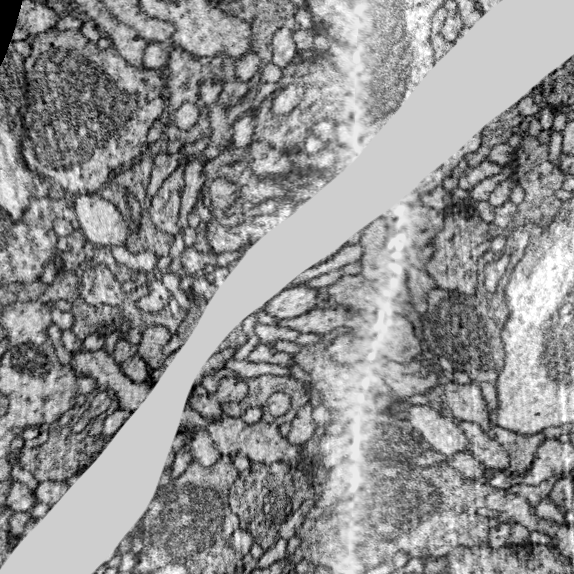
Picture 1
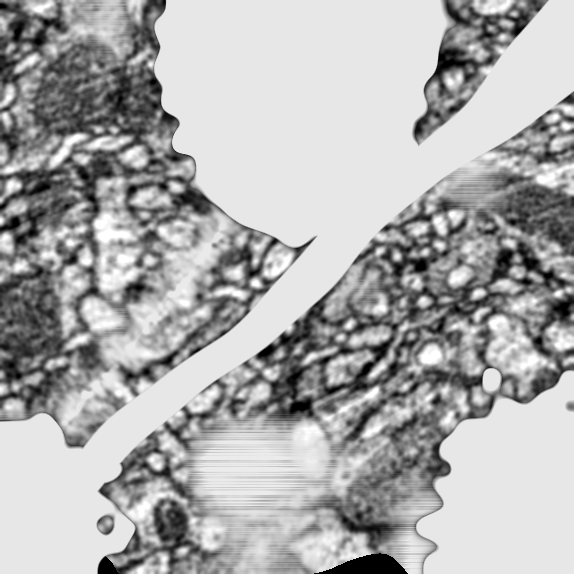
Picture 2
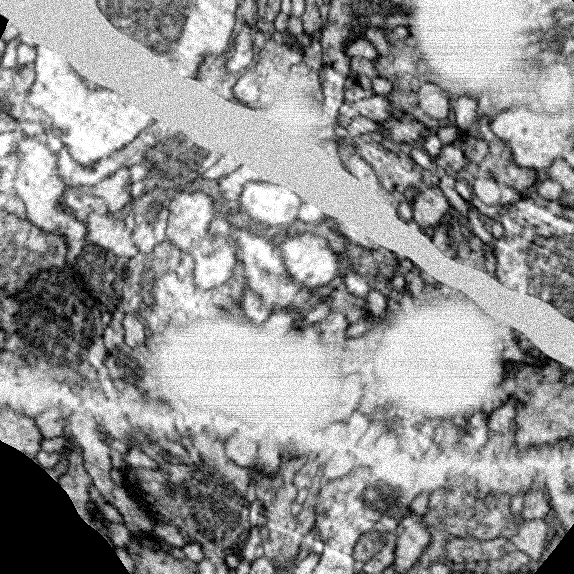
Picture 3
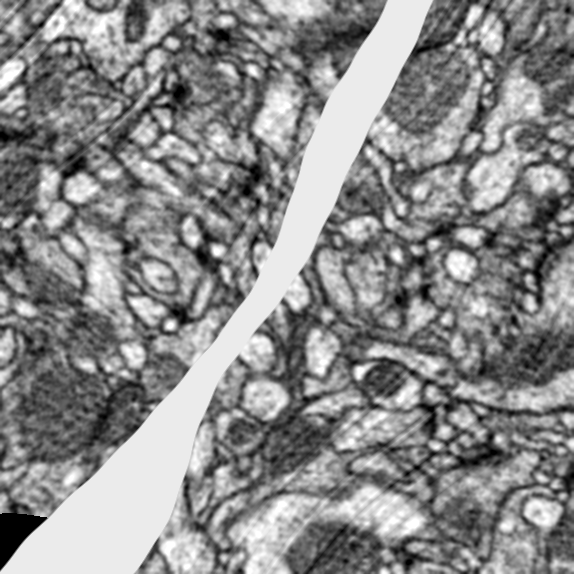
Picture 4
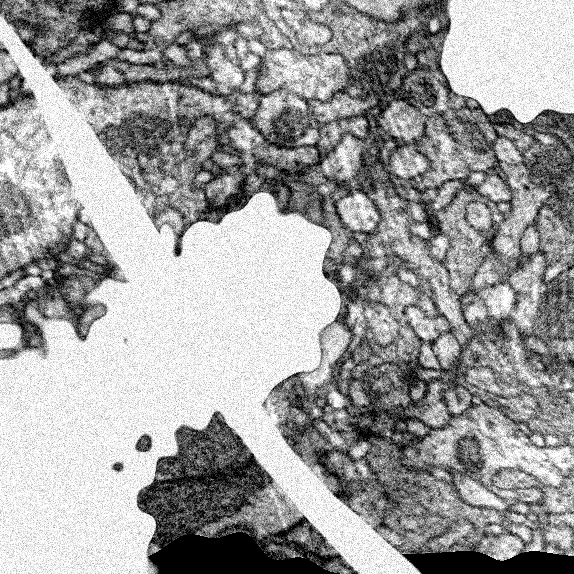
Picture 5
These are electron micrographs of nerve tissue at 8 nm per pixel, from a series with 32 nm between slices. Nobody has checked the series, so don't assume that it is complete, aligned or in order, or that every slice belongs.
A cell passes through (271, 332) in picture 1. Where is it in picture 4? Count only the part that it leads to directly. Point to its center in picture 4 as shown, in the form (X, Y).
(216, 249)

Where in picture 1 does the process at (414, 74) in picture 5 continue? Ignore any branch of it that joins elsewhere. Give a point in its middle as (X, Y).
(403, 379)

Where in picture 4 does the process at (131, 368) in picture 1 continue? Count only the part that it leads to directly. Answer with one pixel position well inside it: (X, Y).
(145, 130)

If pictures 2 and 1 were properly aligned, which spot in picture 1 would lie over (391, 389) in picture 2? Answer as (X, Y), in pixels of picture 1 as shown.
(151, 149)

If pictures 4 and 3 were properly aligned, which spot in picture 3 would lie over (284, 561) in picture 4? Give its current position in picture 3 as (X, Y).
(82, 85)

